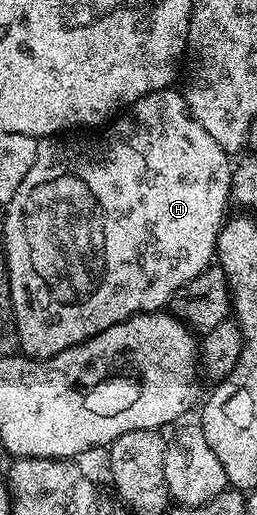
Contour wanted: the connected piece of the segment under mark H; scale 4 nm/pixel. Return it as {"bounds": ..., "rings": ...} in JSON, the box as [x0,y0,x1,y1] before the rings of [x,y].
{"bounds":[16,89,233,359],"rings":[[[176,89],[155,91],[138,101],[134,101],[131,107],[119,112],[115,116],[115,123],[116,131],[110,132],[108,139],[68,139],[72,137],[41,138],[36,145],[36,160],[34,161],[34,165],[30,165],[30,173],[26,173],[26,181],[22,181],[22,185],[18,185],[18,189],[16,190],[20,194],[20,215],[24,215],[24,223],[28,223],[28,243],[32,243],[32,259],[36,259],[36,271],[40,271],[40,275],[44,275],[44,279],[48,279],[48,283],[52,283],[52,299],[56,299],[56,307],[52,307],[52,315],[56,315],[56,319],[44,319],[44,323],[48,323],[48,327],[40,327],[40,319],[36,319],[36,327],[24,327],[24,323],[32,323],[32,319],[16,319],[16,328],[18,329],[18,337],[20,338],[20,351],[27,358],[55,359],[58,353],[62,353],[66,349],[70,349],[74,345],[78,345],[98,333],[102,333],[102,329],[110,329],[110,325],[118,325],[122,321],[126,321],[131,315],[139,315],[146,311],[158,311],[167,308],[171,304],[177,289],[182,285],[186,285],[186,281],[198,277],[198,273],[202,273],[207,267],[213,266],[214,256],[216,254],[216,238],[218,237],[220,228],[224,225],[226,218],[226,212],[224,210],[230,207],[230,196],[232,193],[233,164],[231,162],[228,163],[228,159],[230,159],[229,152],[224,151],[222,145],[218,145],[218,141],[214,141],[214,137],[210,137],[210,133],[206,133],[206,129],[202,129],[202,125],[198,125],[198,121],[194,121],[194,117],[188,113],[188,106],[186,105],[183,94]]]}

